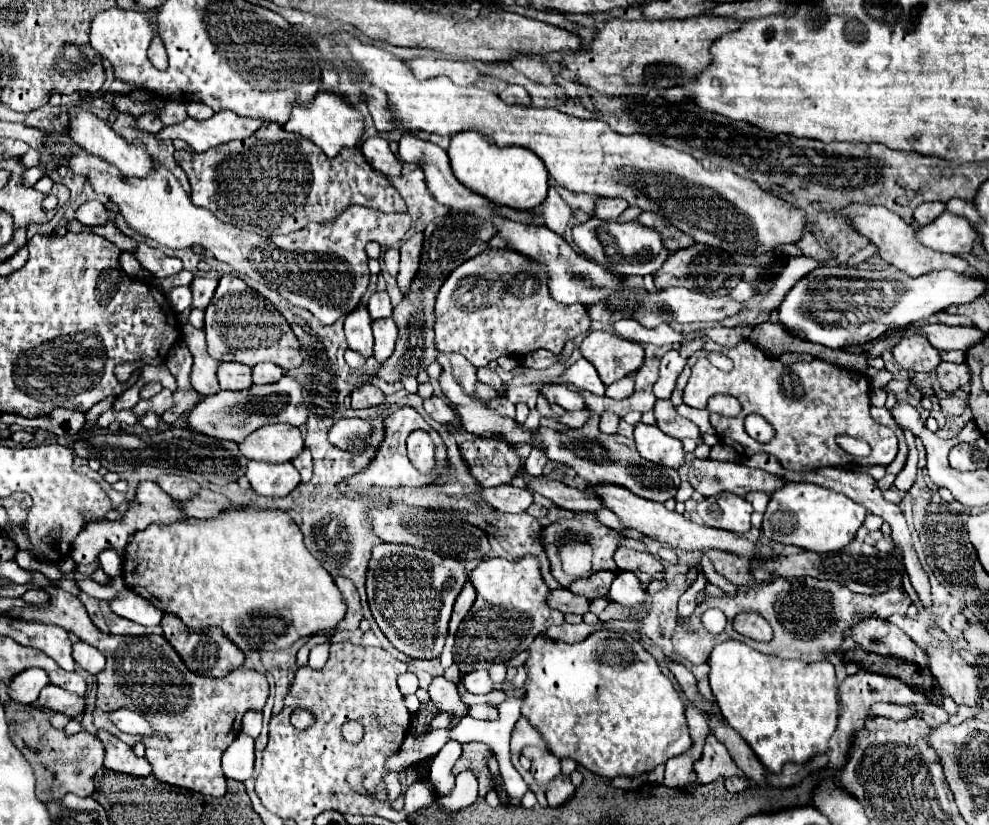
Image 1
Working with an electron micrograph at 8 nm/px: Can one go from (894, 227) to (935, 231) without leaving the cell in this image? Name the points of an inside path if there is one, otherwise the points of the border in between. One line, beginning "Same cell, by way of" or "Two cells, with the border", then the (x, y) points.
Two cells, with the border (915, 227), (914, 236), (923, 245), (925, 245), (925, 247), (930, 247), (935, 251), (960, 256)

